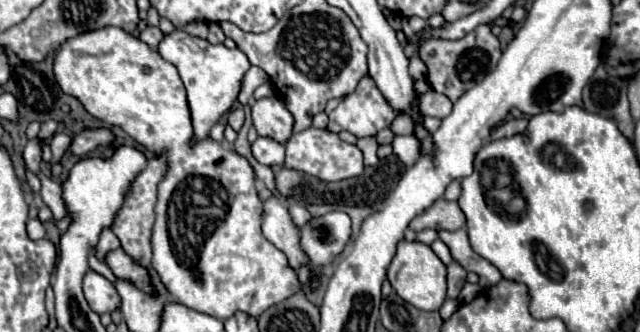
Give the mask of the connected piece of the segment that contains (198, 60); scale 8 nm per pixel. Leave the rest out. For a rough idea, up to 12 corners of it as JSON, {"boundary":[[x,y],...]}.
{"boundary":[[177,28],[157,52],[187,90],[193,138],[237,100],[249,60]]}

